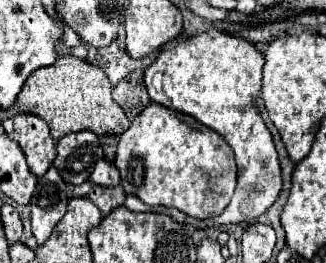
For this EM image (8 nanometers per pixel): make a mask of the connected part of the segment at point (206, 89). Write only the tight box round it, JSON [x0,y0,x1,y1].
[144,29,282,229]

